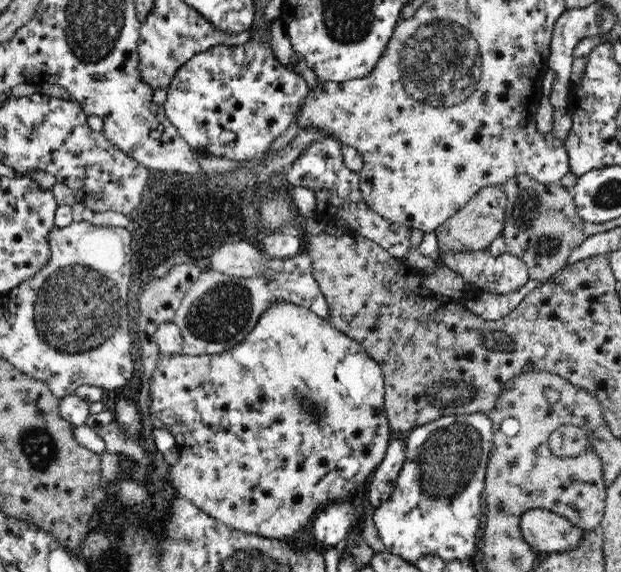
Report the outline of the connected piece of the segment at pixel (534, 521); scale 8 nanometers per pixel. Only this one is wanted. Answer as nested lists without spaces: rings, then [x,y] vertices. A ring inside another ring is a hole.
[[[531,509],[520,519],[524,540],[537,551],[565,553],[575,551],[583,541],[585,531],[570,520],[546,509]]]

